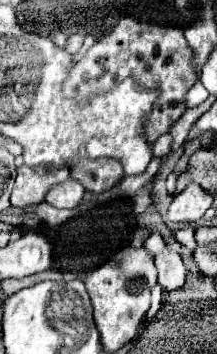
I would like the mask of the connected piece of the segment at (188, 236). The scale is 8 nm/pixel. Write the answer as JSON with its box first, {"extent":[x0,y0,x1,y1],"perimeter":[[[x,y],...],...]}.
{"extent":[172,227,196,249],"perimeter":[[[194,227],[176,229],[176,231],[172,231],[172,235],[174,235],[174,239],[176,239],[178,243],[182,243],[184,247],[188,247],[188,249],[194,249],[194,247],[196,247],[196,243],[194,243]]]}

